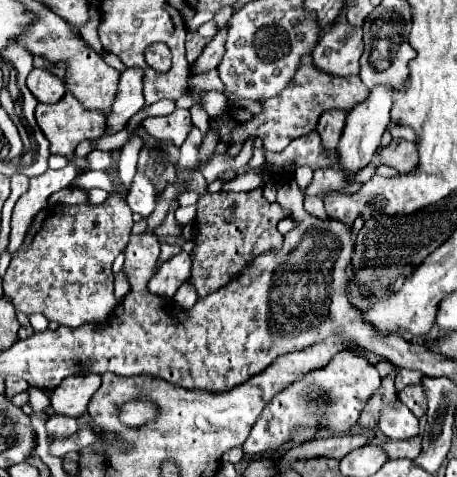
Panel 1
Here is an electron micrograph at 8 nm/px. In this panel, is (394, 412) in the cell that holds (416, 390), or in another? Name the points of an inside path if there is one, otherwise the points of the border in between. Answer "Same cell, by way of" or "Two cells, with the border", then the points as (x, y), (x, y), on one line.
Two cells, with the border (398, 398), (411, 410), (411, 413), (413, 413), (413, 415), (415, 415), (415, 417), (418, 418)

